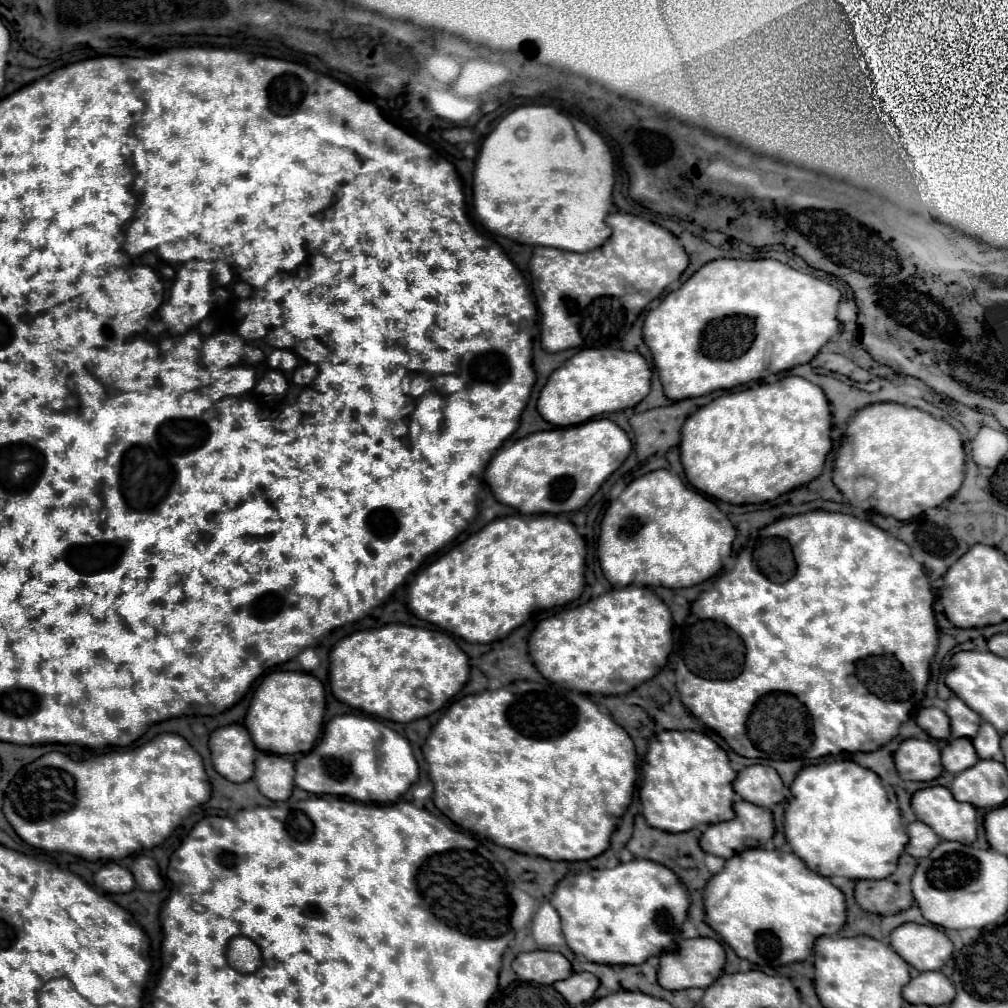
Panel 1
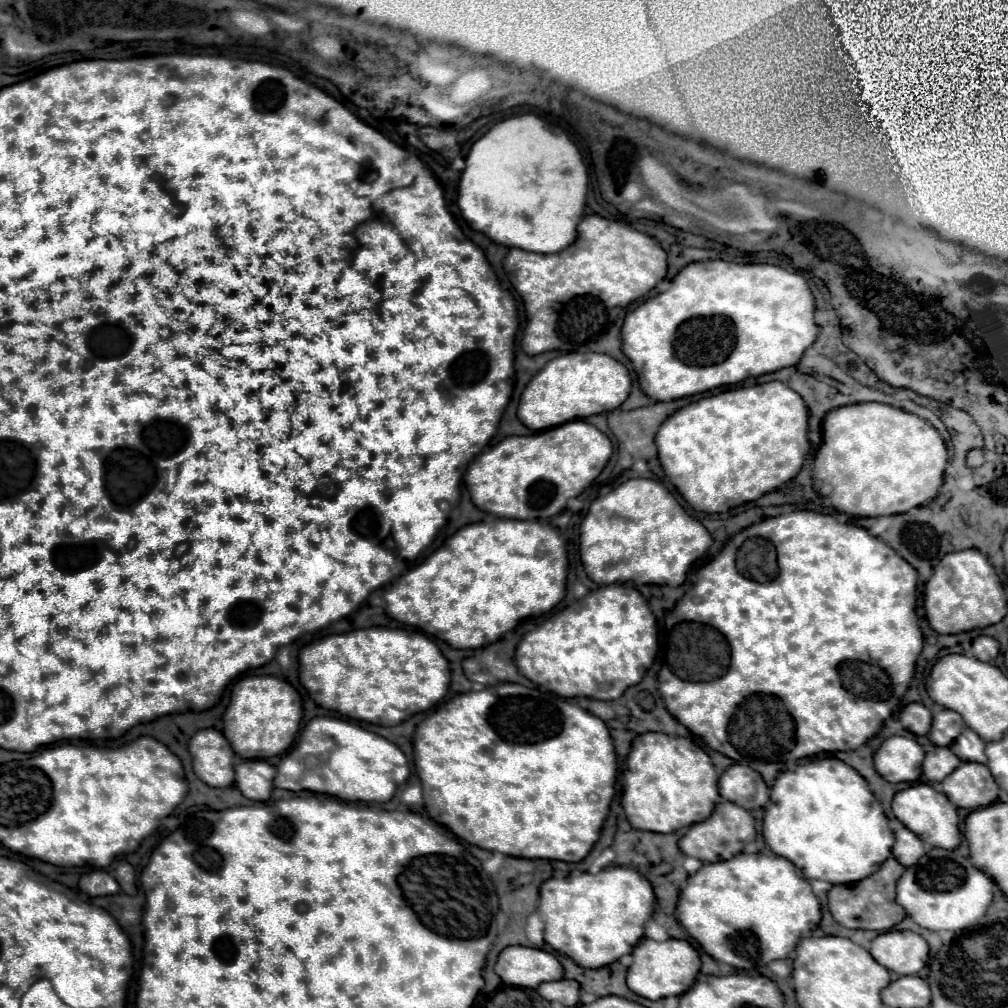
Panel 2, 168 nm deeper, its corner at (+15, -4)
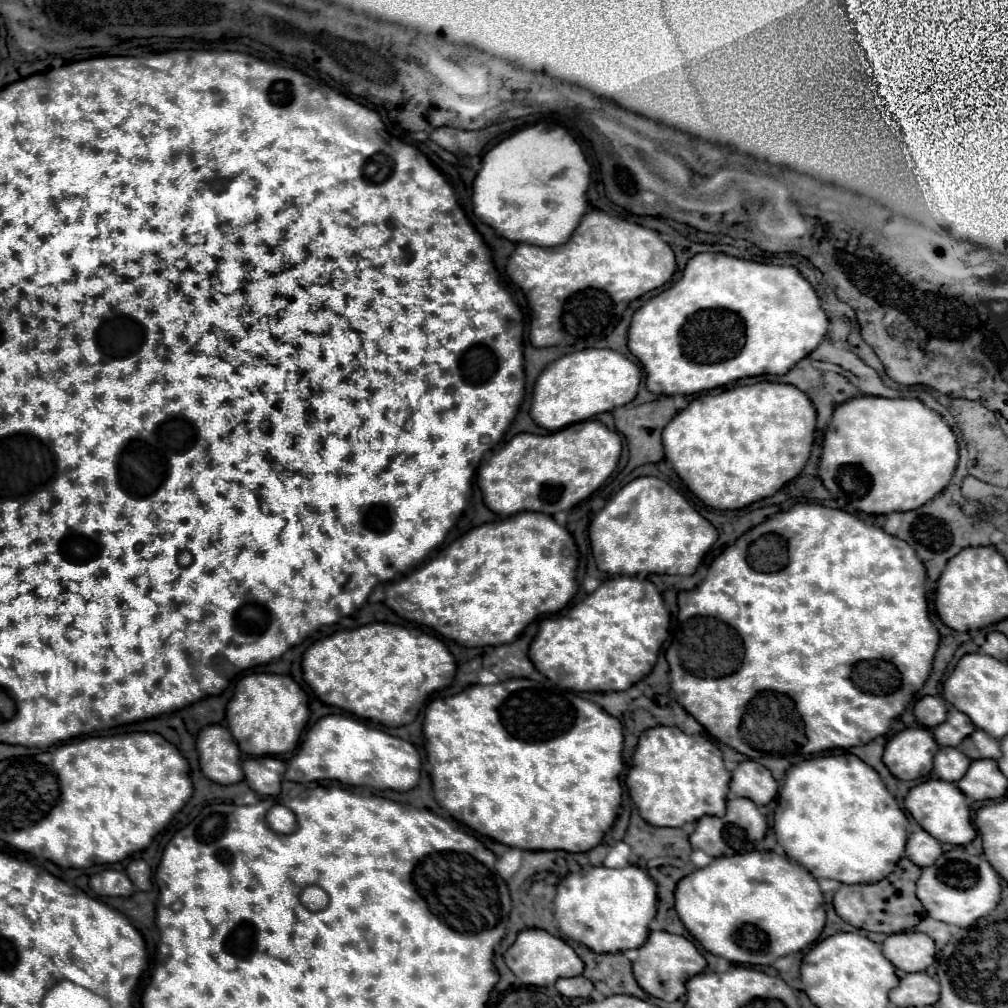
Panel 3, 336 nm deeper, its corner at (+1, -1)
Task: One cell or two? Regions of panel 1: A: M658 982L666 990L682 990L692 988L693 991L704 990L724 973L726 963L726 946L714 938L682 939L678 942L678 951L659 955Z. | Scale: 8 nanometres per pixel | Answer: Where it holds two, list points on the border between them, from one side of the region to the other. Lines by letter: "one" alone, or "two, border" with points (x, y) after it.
A: one

